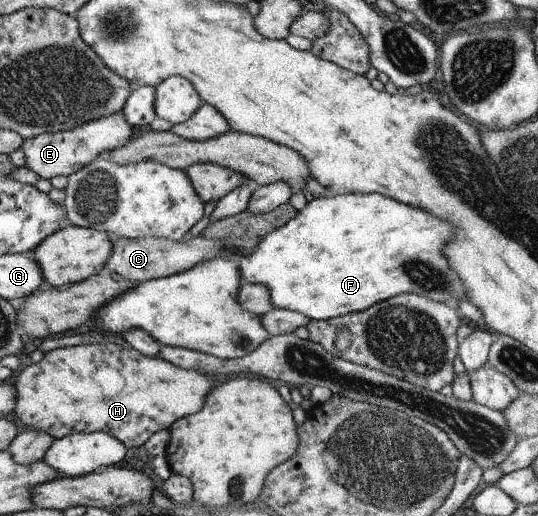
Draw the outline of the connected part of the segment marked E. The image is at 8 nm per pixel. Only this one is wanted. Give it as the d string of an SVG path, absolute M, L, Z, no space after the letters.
M119 110L103 118L86 121L70 130L39 134L35 139L25 140L20 148L26 157L26 167L35 171L39 178L50 180L57 175L69 177L93 160L104 157L107 152L123 147L137 133L137 128L130 126L122 110Z

